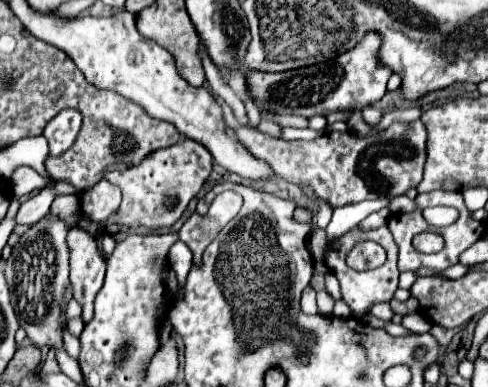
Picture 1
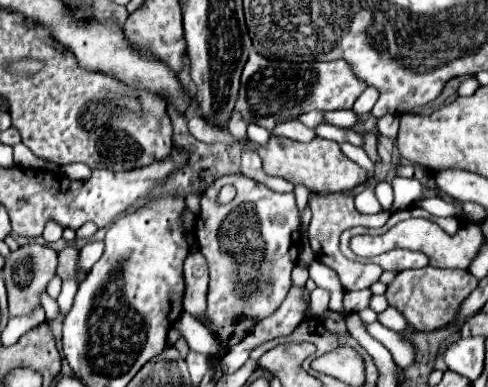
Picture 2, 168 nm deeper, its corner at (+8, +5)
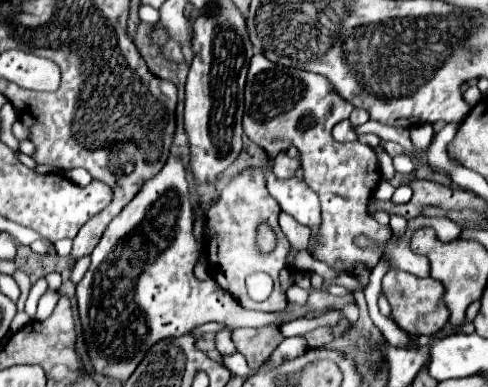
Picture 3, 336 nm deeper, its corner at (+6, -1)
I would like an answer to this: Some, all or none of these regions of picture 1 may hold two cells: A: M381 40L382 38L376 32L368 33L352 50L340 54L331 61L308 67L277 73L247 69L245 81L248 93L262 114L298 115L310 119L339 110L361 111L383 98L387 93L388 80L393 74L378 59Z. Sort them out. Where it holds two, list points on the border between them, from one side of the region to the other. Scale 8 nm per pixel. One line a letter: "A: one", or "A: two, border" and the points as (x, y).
A: one

